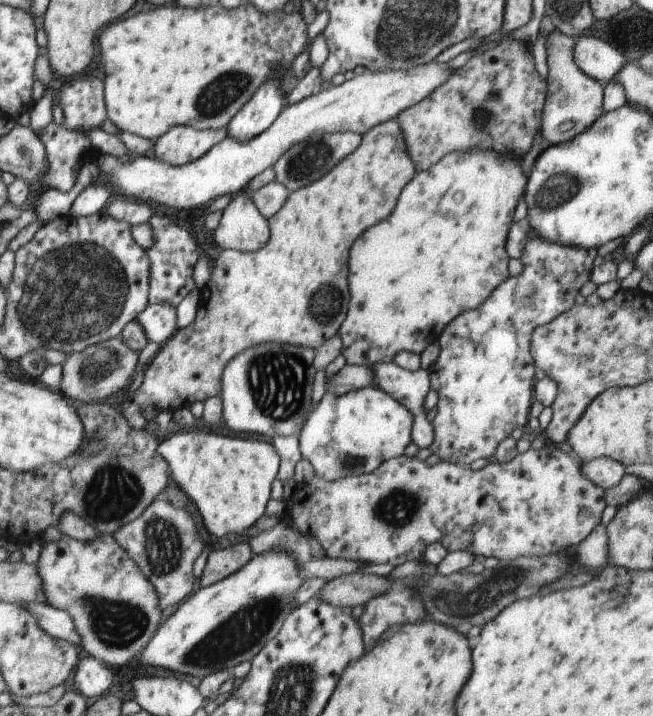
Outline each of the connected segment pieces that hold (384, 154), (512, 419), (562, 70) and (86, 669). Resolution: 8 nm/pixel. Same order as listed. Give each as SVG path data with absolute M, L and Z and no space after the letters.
M390 119L365 132L361 145L318 182L288 195L282 210L269 218L270 236L266 246L251 253L222 249L211 268L210 280L199 290L195 320L186 328L177 329L160 346L158 354L145 368L140 387L121 404L121 413L130 426L138 429L147 427L145 410L148 407L158 412L174 412L193 402L220 396L221 376L226 363L254 344L282 342L316 350L337 334L349 307L348 250L366 228L384 220L392 212L400 192L416 173L399 120Z
M526 228L527 239L524 245L523 253L519 258L523 262L523 270L517 276L509 276L504 282L501 282L493 291L492 294L480 306L475 309L468 309L461 312L452 322L446 325L442 331L438 342L440 343L440 353L437 360L428 368L430 373L431 388L438 393L438 402L436 416L432 420L433 426L433 441L429 449L437 454L442 461L456 463L464 467L470 466L472 462L478 458L490 458L497 449L498 443L505 438L510 437L515 428L526 430L528 420L530 418L530 407L532 402L532 378L534 378L535 362L531 355L531 340L532 333L536 327L549 325L555 318L569 311L574 305L574 298L578 294L584 283L591 278L593 271L594 258L597 256L597 249L585 249L575 246L566 246L562 243L547 241L545 238L539 237L532 229Z
M554 29L545 40L547 50L547 95L541 114L541 133L546 145L559 145L584 132L605 112L603 109L604 84L586 76L573 59L575 40Z
M84 654L76 672L72 674L70 687L95 700L112 686L112 678L114 676L110 667L92 655Z

